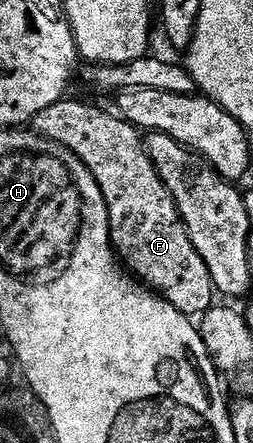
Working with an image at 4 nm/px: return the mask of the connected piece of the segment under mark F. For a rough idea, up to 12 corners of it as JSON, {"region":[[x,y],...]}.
{"region":[[66,96],[37,133],[75,152],[125,269],[179,312],[215,298],[207,264],[120,114]]}

